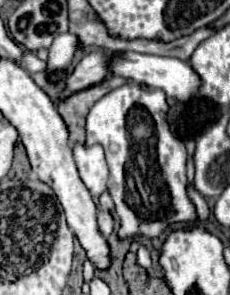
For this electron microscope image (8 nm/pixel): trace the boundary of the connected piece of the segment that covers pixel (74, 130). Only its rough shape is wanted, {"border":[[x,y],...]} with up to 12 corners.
{"border":[[107,75],[101,85],[73,93],[57,107],[73,143],[85,141],[89,109],[125,83]]}

